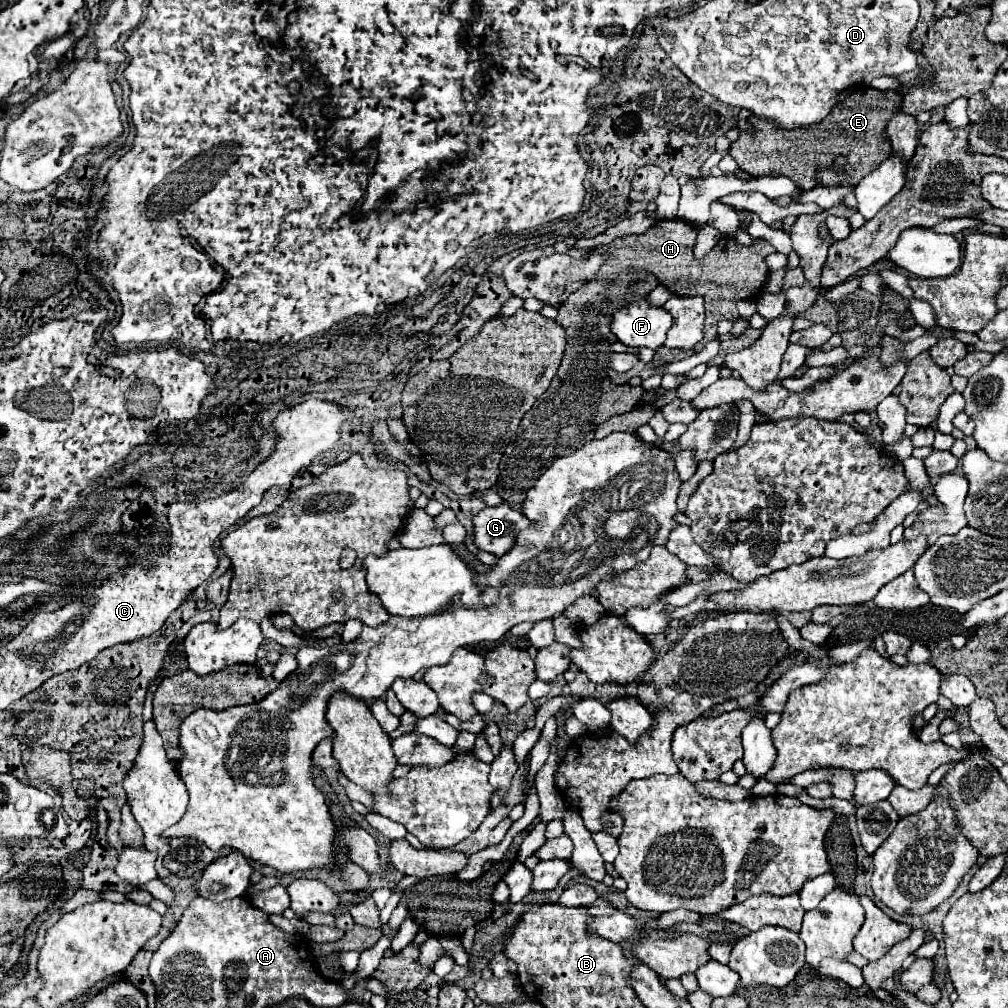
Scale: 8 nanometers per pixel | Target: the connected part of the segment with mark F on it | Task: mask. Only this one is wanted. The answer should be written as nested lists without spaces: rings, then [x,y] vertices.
[[[646,297],[624,305],[612,315],[610,329],[616,339],[628,347],[658,349],[664,345],[666,331],[672,327],[672,315],[652,305]]]

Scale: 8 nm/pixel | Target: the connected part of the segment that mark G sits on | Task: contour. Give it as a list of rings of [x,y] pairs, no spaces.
[[[508,503],[496,507],[484,507],[478,515],[472,517],[472,541],[480,551],[488,551],[496,557],[502,557],[506,549],[514,545],[516,533],[530,527],[530,521],[516,509],[510,509]]]

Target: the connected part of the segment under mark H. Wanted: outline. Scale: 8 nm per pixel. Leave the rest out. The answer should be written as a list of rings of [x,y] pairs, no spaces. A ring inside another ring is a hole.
[[[672,219],[672,221],[658,221],[654,223],[646,233],[642,235],[630,235],[616,239],[610,245],[598,247],[602,253],[610,253],[596,275],[596,279],[612,283],[614,275],[620,275],[624,269],[644,269],[658,277],[658,281],[674,295],[700,295],[706,301],[706,331],[704,341],[698,343],[698,347],[704,347],[708,341],[716,339],[716,323],[720,319],[736,319],[738,309],[736,303],[740,299],[752,299],[756,297],[766,279],[768,269],[764,263],[764,253],[774,253],[776,249],[768,241],[760,241],[752,247],[742,247],[734,239],[720,239],[712,251],[704,259],[694,259],[694,243],[696,243],[696,227]]]

